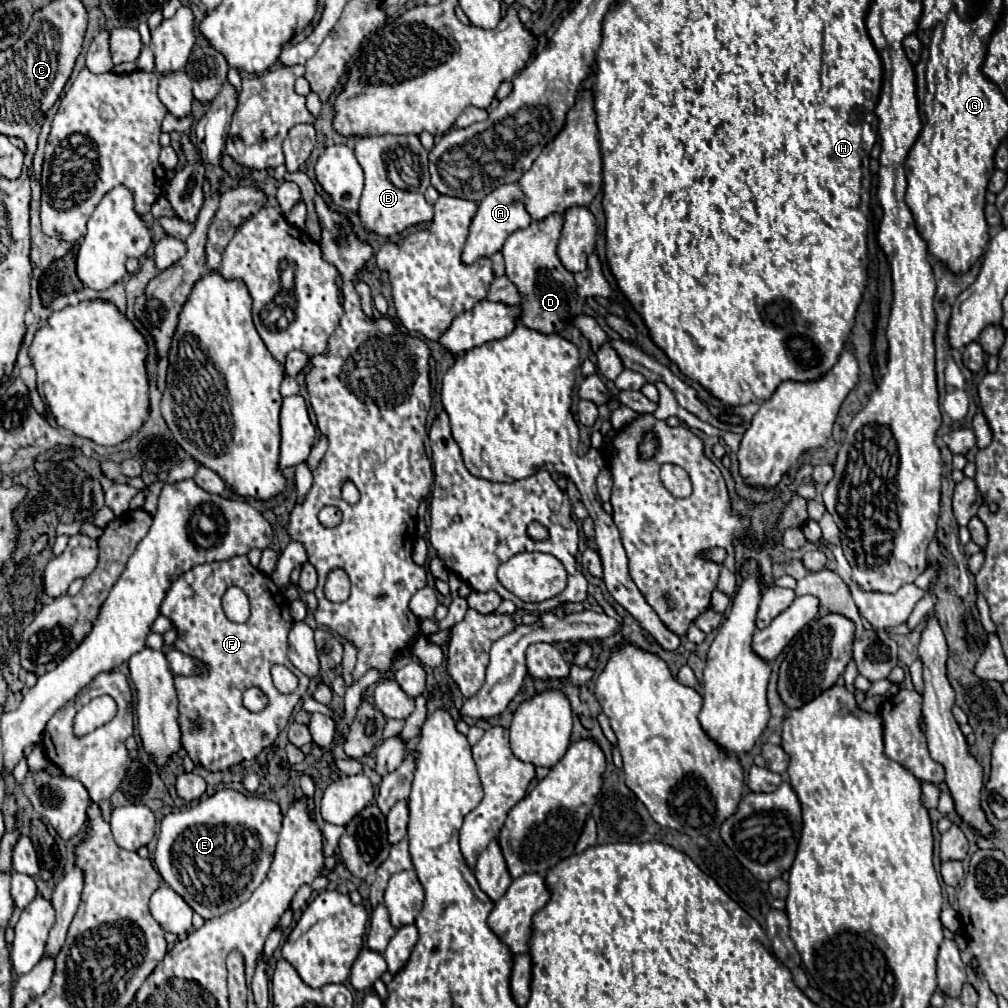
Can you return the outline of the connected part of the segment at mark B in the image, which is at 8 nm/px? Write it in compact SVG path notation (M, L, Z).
M379 135L359 137L355 155L365 171L365 187L359 201L359 215L367 229L381 237L391 237L407 231L411 225L429 223L433 207L425 201L423 193L431 185L427 171L427 149L419 143L417 135Z

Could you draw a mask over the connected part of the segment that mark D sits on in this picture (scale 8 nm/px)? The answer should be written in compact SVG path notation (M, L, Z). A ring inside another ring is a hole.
M551 213L541 221L533 221L525 229L517 229L503 245L507 277L519 287L523 295L527 295L527 299L519 305L519 323L539 333L559 333L569 323L569 319L583 313L583 301L577 295L573 273L569 273L557 257L561 229L563 213Z

